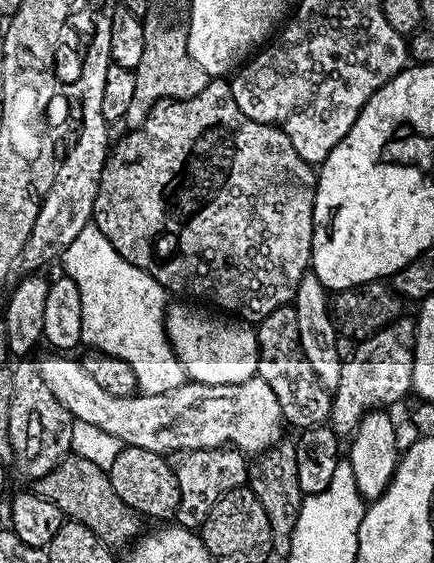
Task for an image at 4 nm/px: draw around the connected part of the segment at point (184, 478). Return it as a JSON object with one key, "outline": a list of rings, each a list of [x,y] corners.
{"outline":[[[230,445],[196,451],[176,451],[170,456],[169,462],[179,486],[179,508],[173,519],[178,526],[188,529],[202,528],[205,517],[209,509],[213,509],[215,502],[225,493],[244,486],[249,479],[249,463],[244,452],[236,451]]]}

